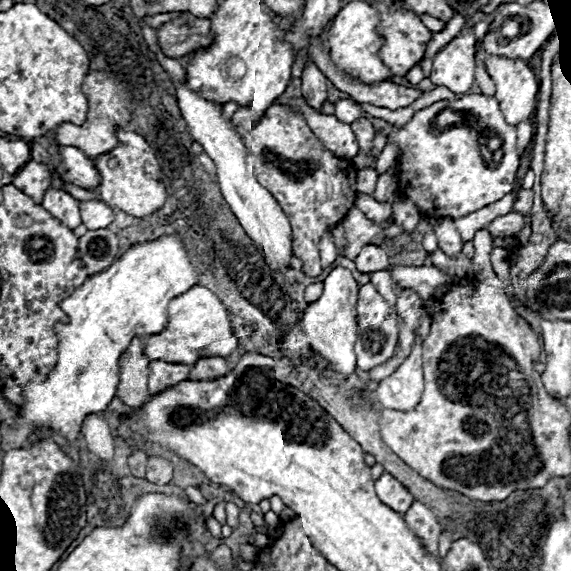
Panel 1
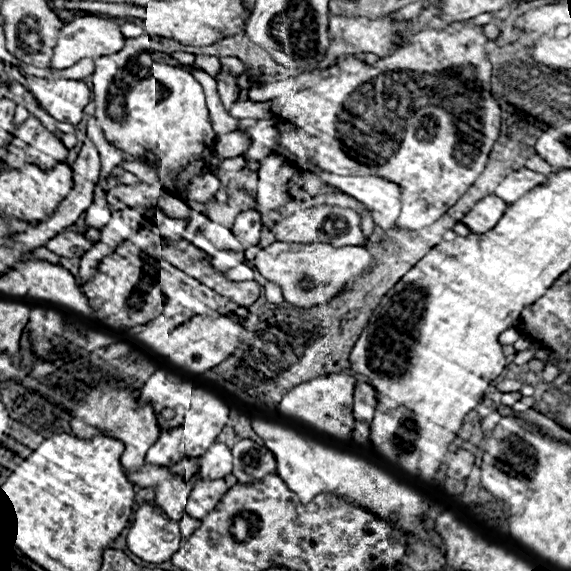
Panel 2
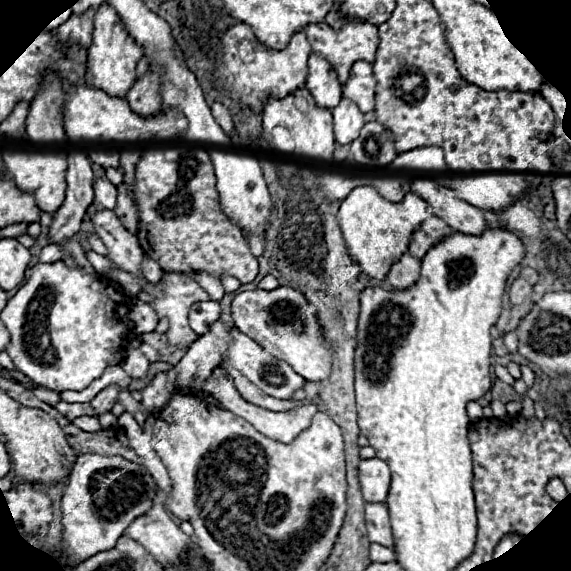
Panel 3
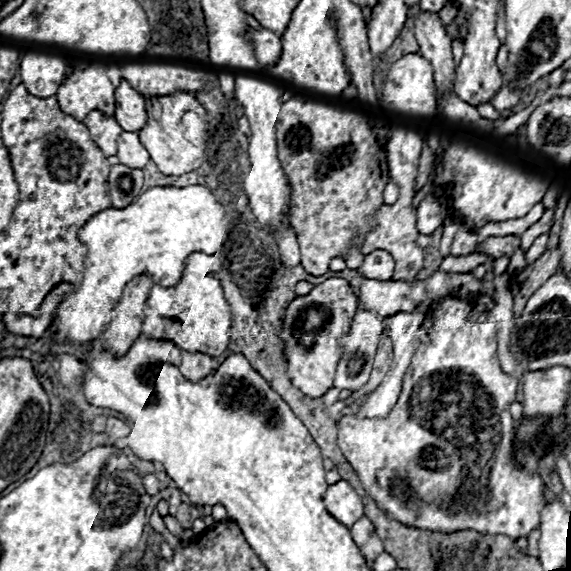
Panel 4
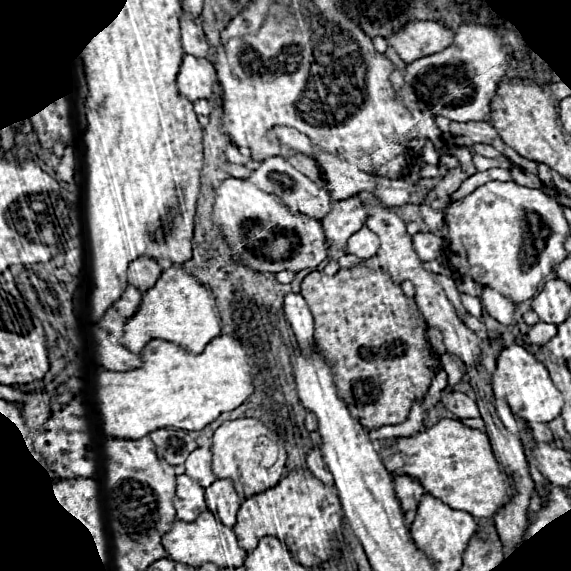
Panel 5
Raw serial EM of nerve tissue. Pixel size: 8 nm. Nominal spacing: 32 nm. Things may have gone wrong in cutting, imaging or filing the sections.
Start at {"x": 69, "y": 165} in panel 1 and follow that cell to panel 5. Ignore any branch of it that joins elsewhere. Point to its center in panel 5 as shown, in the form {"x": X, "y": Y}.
{"x": 223, "y": 502}

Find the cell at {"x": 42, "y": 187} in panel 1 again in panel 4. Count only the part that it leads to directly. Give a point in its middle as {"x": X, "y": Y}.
{"x": 95, "y": 88}

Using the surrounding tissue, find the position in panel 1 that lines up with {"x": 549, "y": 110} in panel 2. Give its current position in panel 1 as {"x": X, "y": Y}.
{"x": 502, "y": 549}

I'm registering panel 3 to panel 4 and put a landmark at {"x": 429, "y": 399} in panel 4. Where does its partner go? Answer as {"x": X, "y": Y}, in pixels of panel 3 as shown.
{"x": 244, "y": 459}

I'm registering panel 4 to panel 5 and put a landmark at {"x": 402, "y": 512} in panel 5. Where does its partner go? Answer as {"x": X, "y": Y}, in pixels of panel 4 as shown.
{"x": 254, "y": 34}

